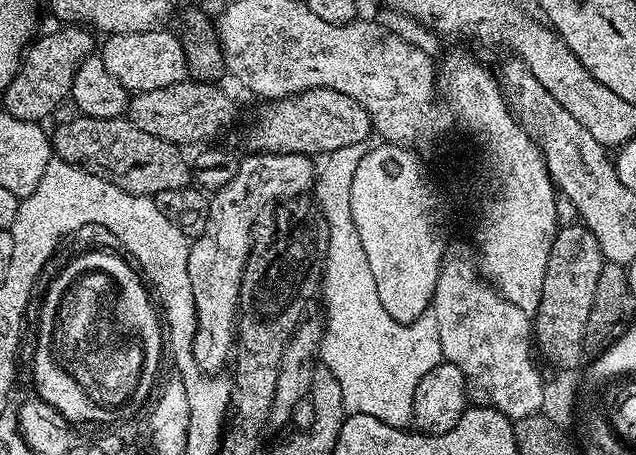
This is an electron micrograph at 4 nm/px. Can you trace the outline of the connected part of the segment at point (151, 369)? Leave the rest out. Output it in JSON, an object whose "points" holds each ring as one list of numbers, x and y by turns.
{"points":[[94,251,92,253,78,256,53,279,50,287,46,291,40,309,36,349,32,361,32,383,35,389,33,392,37,398,42,399,46,403,55,407,55,409,60,412,61,416,72,425,76,425,76,423,86,423,88,421,104,421,107,419,109,413,107,408,93,403,88,396,80,392,79,387,75,384,68,383,67,378,60,374,59,365,50,346,53,339,54,319,56,318,57,307,62,297,63,290,67,289,77,277,83,275,83,273,100,272,113,278,113,284,118,290,114,305,114,316,117,320,117,324,121,328,126,327,128,330,136,333,139,336,137,337,138,344,143,347,144,369,143,375,140,377,140,384,136,388,135,395,130,397,127,404,117,406,113,410,116,418,128,419,134,416,145,402,149,402,150,392,156,383,154,379,160,367,162,353,164,355,164,329,160,320,159,312,148,300,149,290,147,289,141,274,123,256,120,257,112,253,102,253,100,251]]}

